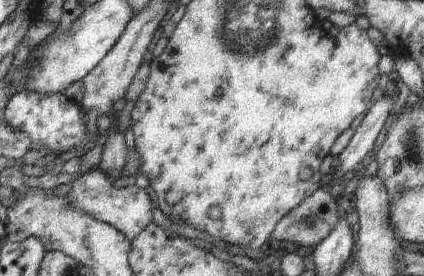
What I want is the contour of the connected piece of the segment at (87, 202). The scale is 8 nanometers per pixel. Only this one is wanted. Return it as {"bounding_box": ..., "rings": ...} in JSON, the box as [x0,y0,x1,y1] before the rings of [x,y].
{"bounding_box":[66,168,152,240],"rings":[[[98,168],[86,171],[71,183],[66,202],[70,202],[74,208],[88,213],[92,218],[106,222],[116,230],[122,231],[122,234],[128,236],[130,240],[134,240],[152,222],[152,200],[145,189],[141,189],[136,184],[117,189]]]}

